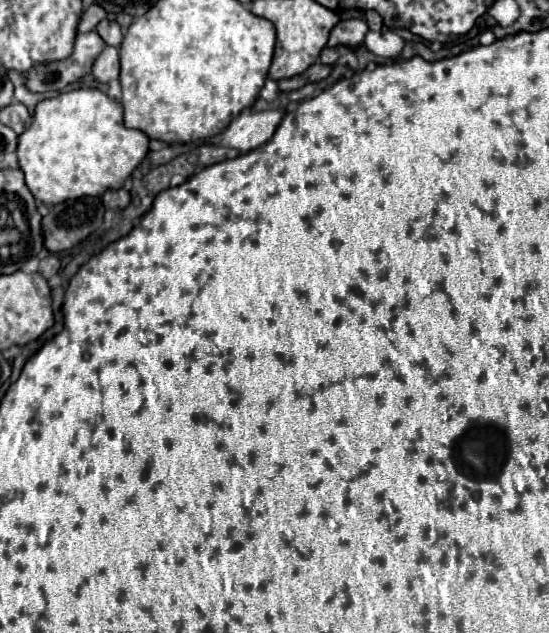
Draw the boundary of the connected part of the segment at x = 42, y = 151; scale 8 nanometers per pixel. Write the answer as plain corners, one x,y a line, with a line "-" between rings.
97,88
71,90
39,102
33,122
19,136
17,146
27,188
37,200
49,206
69,198
101,196
109,188
121,188
147,152
147,134
127,128
123,124
121,104

